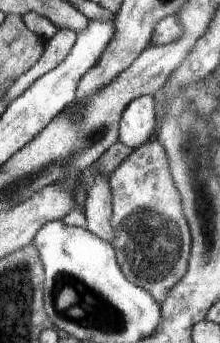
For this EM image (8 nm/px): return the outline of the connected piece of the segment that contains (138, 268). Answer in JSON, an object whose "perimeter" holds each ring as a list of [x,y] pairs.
{"perimeter":[[[159,140],[136,147],[113,170],[109,185],[115,259],[133,285],[148,291],[157,303],[163,303],[169,291],[187,273],[191,243],[181,243],[183,237],[189,237],[189,225],[187,227],[183,215],[181,195],[169,171],[167,153]]]}

